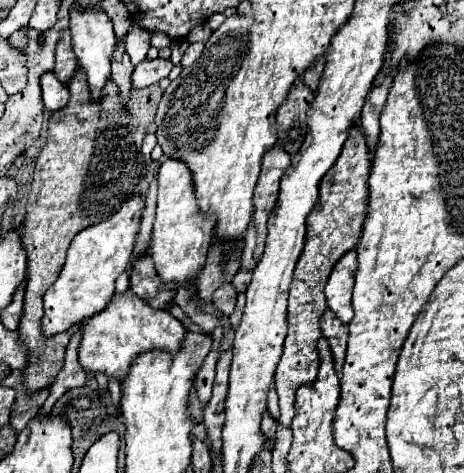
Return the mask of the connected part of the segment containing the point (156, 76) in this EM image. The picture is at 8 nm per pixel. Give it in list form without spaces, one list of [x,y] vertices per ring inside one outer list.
[[[162,57],[144,59],[144,61],[140,61],[140,63],[134,67],[132,85],[134,85],[136,89],[150,87],[150,85],[158,83],[162,77],[168,77],[170,69],[172,69],[172,61],[170,61],[170,59],[162,59]]]

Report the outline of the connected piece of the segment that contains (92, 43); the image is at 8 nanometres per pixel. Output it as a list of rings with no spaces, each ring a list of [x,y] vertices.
[[[92,7],[86,11],[72,11],[70,33],[72,33],[72,47],[74,47],[74,53],[78,59],[78,67],[82,73],[86,73],[86,79],[88,79],[92,101],[100,103],[104,97],[104,87],[110,79],[112,53],[114,53],[114,45],[116,45],[112,23],[110,23],[108,15],[102,11],[102,7]]]

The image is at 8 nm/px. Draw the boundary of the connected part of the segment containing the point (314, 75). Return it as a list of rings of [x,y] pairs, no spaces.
[[[320,57],[304,75],[302,75],[302,81],[306,83],[306,87],[312,91],[312,93],[316,93],[318,91],[318,83],[320,83],[320,79],[322,79],[322,73],[324,73],[324,57]]]

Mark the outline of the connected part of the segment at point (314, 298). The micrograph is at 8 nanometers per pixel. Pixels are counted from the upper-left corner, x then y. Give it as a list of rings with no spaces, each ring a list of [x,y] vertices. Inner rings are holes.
[[[362,131],[348,137],[340,157],[334,167],[324,175],[320,183],[320,201],[316,209],[308,215],[308,231],[306,231],[306,247],[298,259],[294,269],[294,279],[290,285],[290,301],[288,301],[288,337],[284,343],[284,353],[280,365],[276,369],[276,391],[280,397],[280,425],[290,427],[294,417],[294,393],[300,385],[312,385],[318,377],[318,349],[316,343],[322,337],[320,317],[328,309],[324,285],[336,261],[354,249],[362,237],[362,225],[368,215],[368,177],[370,177],[370,159],[368,147]]]

